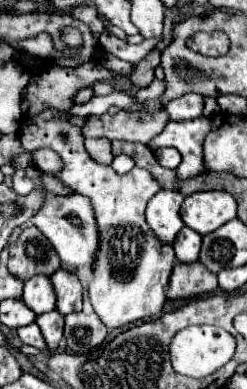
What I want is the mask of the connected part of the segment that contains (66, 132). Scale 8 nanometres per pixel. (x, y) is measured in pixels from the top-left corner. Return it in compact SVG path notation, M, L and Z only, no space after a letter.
M46 110L38 116L24 118L20 130L22 146L28 152L50 148L64 160L64 170L56 174L66 186L74 188L92 200L96 222L100 228L100 250L94 264L94 280L90 282L90 302L98 318L108 328L120 328L138 320L148 320L162 312L166 302L166 286L176 264L174 250L160 244L144 220L148 200L160 190L158 182L144 168L132 168L126 176L118 176L112 166L102 166L84 150L80 128L72 126L68 118L58 116L56 110Z

